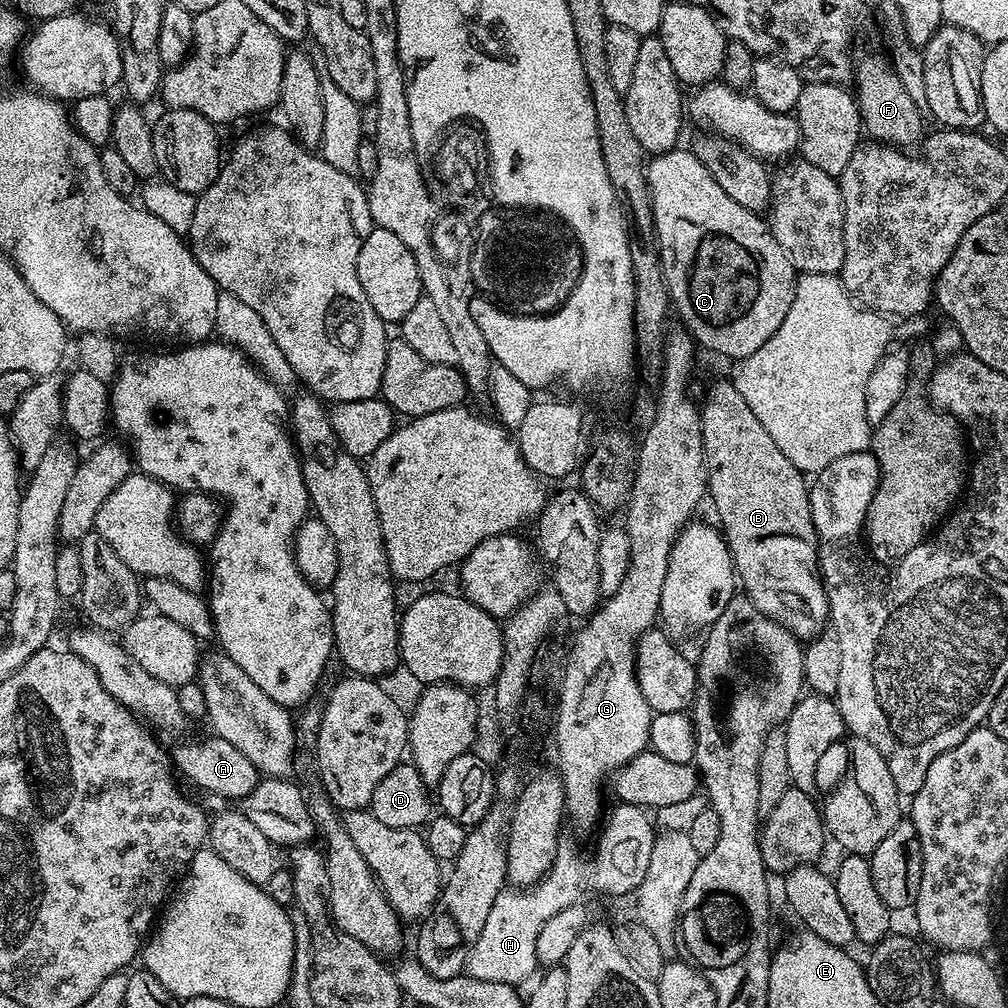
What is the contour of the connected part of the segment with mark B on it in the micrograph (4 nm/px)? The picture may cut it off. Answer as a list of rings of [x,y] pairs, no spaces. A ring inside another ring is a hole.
[[[731,379],[714,381],[709,386],[708,397],[704,404],[702,402],[699,411],[708,475],[707,495],[710,500],[712,498],[712,504],[716,507],[715,519],[732,552],[739,587],[748,601],[762,610],[762,614],[778,622],[787,632],[795,634],[797,640],[810,641],[825,631],[830,617],[824,580],[820,577],[818,542],[808,501],[810,488],[806,483],[805,473],[798,471],[794,462],[790,462],[790,458],[786,458],[786,454],[782,454],[782,450],[774,446],[774,438],[766,434],[762,422],[758,422],[754,410],[746,406],[746,398],[738,394]]]

